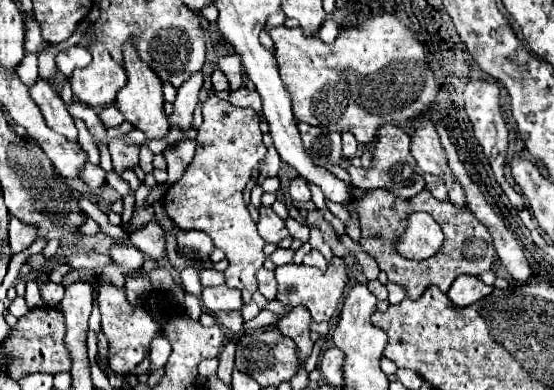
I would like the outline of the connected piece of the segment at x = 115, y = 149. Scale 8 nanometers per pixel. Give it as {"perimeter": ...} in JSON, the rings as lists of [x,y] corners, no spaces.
{"perimeter":[[[117,134],[109,142],[109,154],[113,158],[113,166],[115,166],[117,174],[121,174],[123,170],[127,170],[131,164],[137,164],[139,148],[141,148],[139,144],[127,144],[125,142],[125,134]]]}

